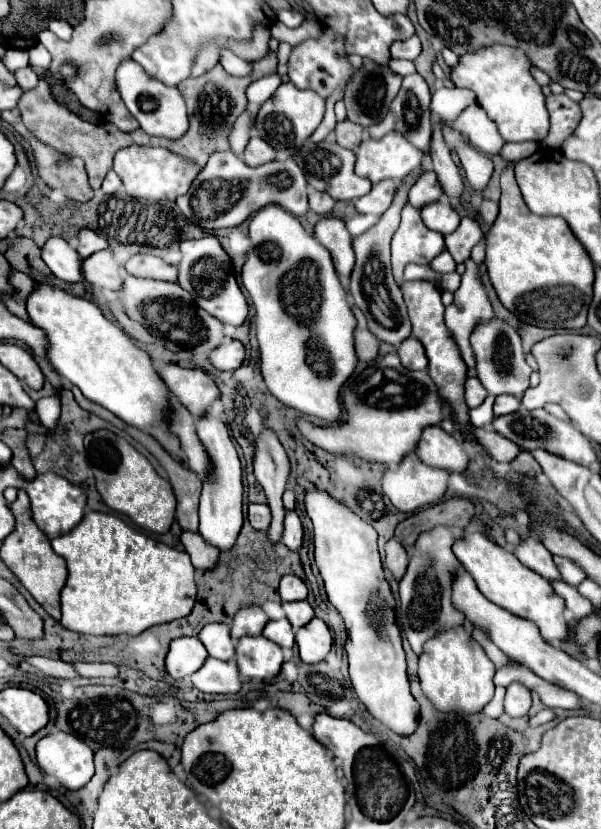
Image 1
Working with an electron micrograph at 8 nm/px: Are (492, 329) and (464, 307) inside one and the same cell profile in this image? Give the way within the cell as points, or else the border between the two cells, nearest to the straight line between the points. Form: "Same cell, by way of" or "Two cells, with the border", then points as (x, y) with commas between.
Two cells, with the border (475, 368), (476, 360), (470, 345), (471, 332), (473, 332), (477, 324), (480, 324), (480, 321), (487, 321), (494, 317)

